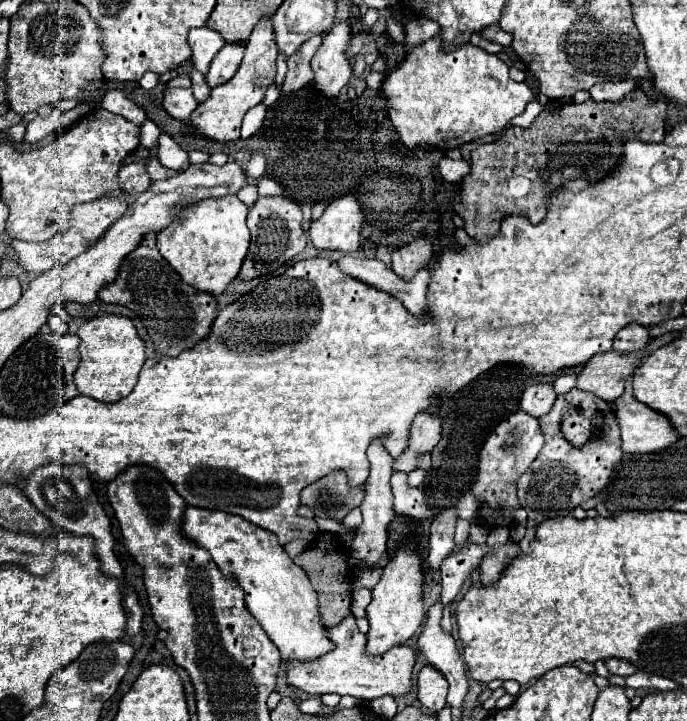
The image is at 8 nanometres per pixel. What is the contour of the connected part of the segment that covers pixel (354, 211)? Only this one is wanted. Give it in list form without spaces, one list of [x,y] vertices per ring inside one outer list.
[[[346,195],[334,199],[320,219],[310,223],[310,239],[316,249],[352,253],[360,247],[360,229],[364,213],[360,203]]]

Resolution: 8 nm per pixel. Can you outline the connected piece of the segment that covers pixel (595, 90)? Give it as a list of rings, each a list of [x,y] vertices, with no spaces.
[[[618,81],[618,83],[596,83],[590,89],[590,97],[596,101],[620,101],[626,93],[636,89],[638,81]]]

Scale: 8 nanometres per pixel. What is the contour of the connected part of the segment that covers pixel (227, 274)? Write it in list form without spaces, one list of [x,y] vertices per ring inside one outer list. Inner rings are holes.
[[[226,195],[220,199],[204,199],[200,205],[192,205],[188,215],[180,223],[172,223],[158,233],[158,251],[174,267],[174,271],[188,285],[220,295],[228,283],[232,283],[240,271],[240,265],[248,253],[250,231],[246,227],[248,207],[236,197]]]

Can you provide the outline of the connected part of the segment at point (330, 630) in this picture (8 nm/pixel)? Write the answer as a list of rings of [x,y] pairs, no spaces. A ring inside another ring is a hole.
[[[348,615],[334,627],[326,627],[326,633],[334,643],[334,649],[328,651],[324,657],[316,661],[286,661],[286,679],[292,687],[298,687],[310,695],[352,695],[360,701],[372,701],[382,695],[406,697],[414,691],[412,669],[416,665],[416,653],[408,645],[396,645],[396,649],[388,649],[388,653],[382,653],[378,657],[364,653],[366,635],[360,633],[354,615]]]

